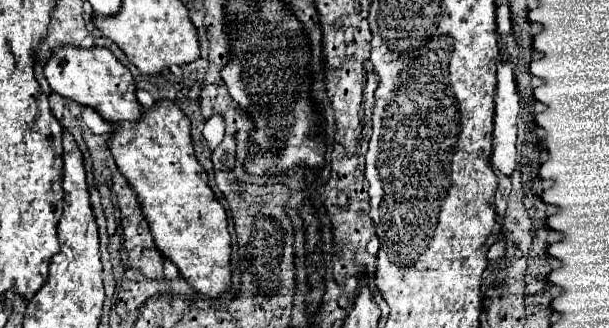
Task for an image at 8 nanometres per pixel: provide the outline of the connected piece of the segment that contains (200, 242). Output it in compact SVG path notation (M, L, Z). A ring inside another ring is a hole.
M159 101L143 111L139 123L115 123L109 149L137 193L157 249L177 265L181 277L197 293L219 297L229 289L233 271L229 223L223 205L207 185L205 169L195 159L189 131L191 123L185 113L171 101Z

